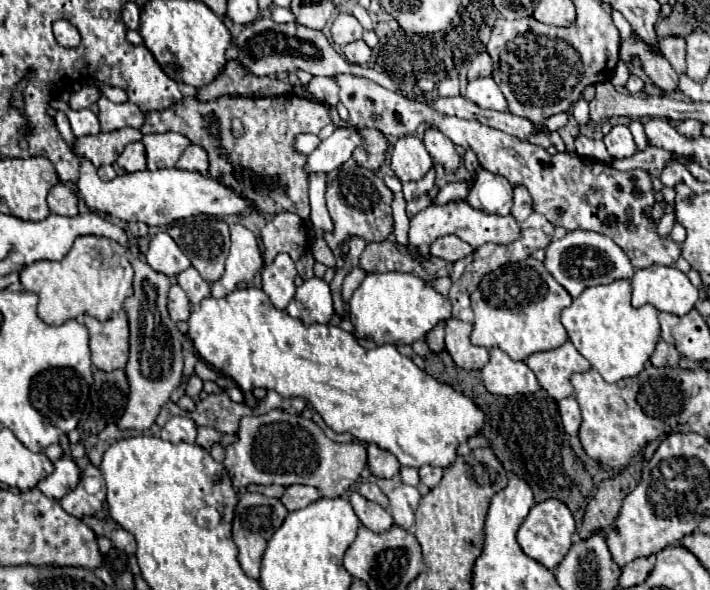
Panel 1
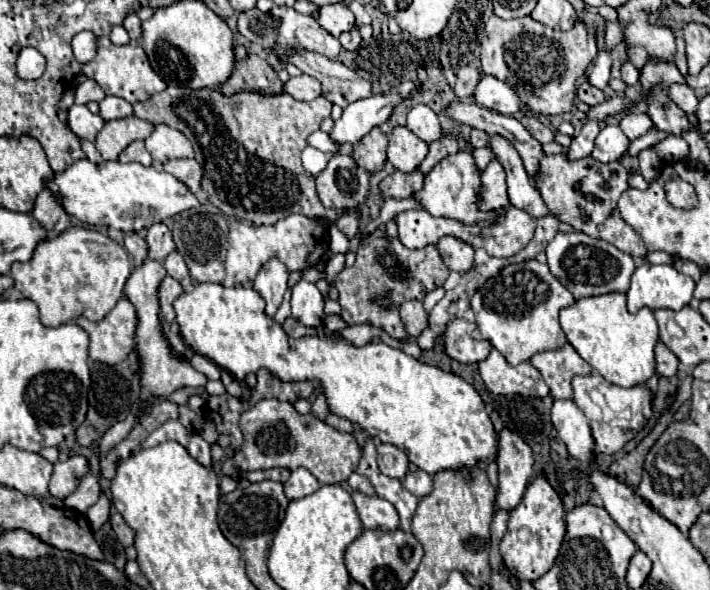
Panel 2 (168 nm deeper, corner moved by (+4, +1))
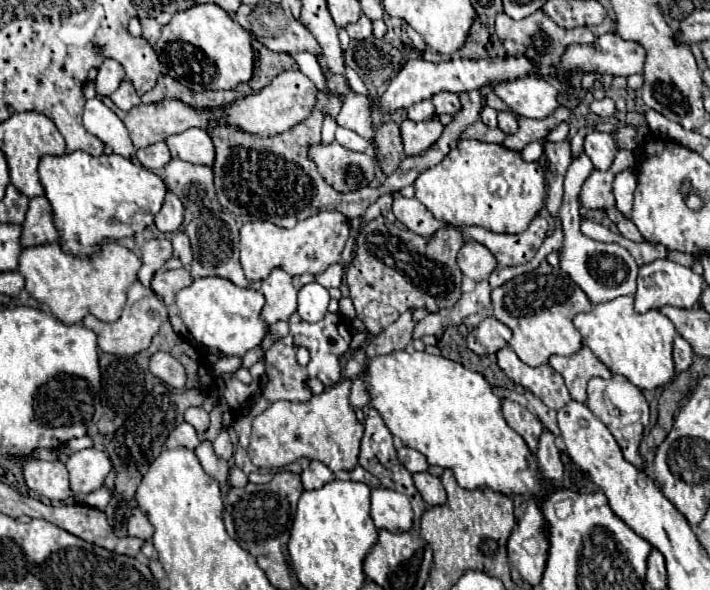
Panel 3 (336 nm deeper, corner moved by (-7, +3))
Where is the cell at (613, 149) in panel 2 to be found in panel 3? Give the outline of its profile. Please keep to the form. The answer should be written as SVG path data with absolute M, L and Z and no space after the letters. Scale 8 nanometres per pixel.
M593 132L585 138L585 152L587 156L593 160L597 170L609 170L611 162L615 160L617 154L617 144L615 138L611 134L603 134L603 132Z

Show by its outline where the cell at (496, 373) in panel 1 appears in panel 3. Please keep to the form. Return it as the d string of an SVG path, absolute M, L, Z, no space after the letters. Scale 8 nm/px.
M505 346L497 352L497 364L507 374L507 378L533 392L553 410L561 410L571 400L561 374L555 372L549 364L527 366L519 360L511 346Z

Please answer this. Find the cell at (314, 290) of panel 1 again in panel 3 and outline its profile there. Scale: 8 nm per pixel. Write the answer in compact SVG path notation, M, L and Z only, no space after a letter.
M317 282L305 284L299 290L299 316L305 322L319 322L325 314L327 314L327 306L329 306L329 292L327 288L323 288Z

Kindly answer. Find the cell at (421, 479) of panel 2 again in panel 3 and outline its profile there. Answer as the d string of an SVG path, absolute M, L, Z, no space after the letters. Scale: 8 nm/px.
M419 472L419 474L413 474L413 480L415 480L419 494L429 506L437 506L447 500L445 488L437 476L431 476L429 472Z

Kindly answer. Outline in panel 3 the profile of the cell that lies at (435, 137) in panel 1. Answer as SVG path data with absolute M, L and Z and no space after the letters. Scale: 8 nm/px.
M423 100L423 102L415 104L415 106L411 106L407 112L409 112L407 116L411 120L419 120L419 122L429 122L429 120L433 120L437 116L435 106L433 106L431 100Z

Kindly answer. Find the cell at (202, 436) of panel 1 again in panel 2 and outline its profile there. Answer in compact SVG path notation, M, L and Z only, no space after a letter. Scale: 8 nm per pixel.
M192 434L190 436L190 444L188 444L188 454L202 466L212 466L212 458L210 458L210 444L200 436L200 434Z

